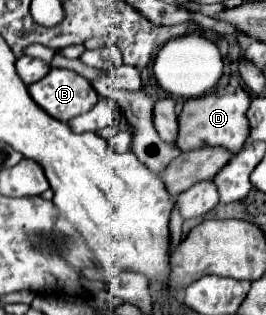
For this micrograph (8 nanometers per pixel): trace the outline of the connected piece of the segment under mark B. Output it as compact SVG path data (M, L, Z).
M51 68L51 72L29 86L31 98L53 118L69 122L71 118L91 110L99 94L75 70Z

